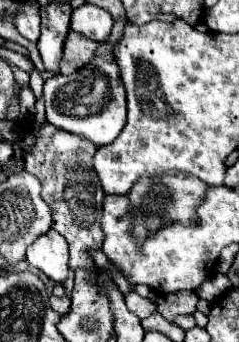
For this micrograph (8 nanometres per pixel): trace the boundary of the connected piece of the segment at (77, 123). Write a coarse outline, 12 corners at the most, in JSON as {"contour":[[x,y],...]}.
{"contour":[[126,21],[93,61],[45,81],[47,121],[97,147],[123,129],[115,63]]}

